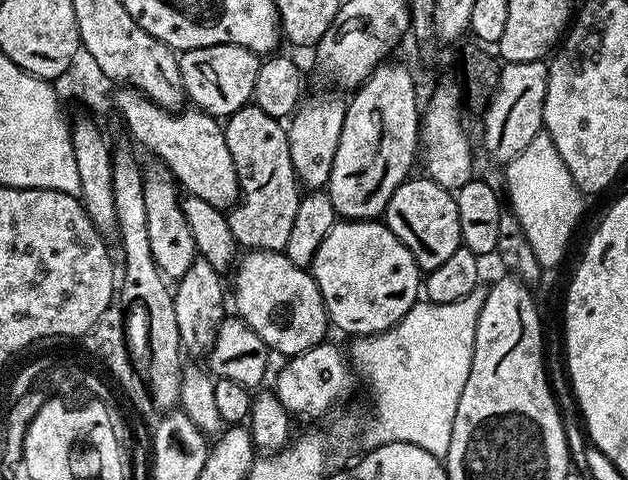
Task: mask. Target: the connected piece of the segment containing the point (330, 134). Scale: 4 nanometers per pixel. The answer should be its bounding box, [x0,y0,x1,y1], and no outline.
[288,96,346,190]

